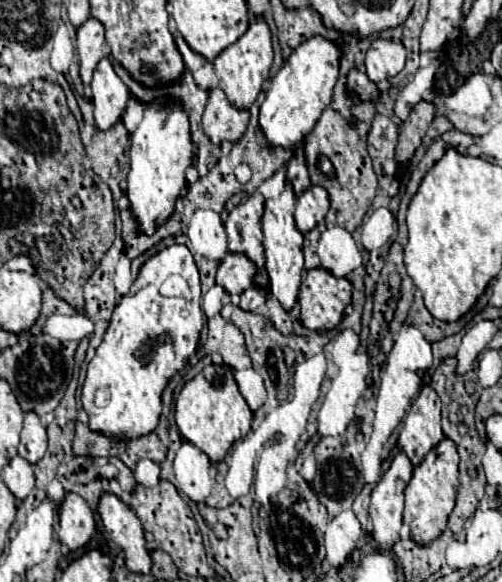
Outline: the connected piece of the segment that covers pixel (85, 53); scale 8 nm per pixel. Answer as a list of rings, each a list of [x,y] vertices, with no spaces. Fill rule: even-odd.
[[[89,16],[77,28],[77,52],[81,60],[81,80],[87,88],[97,62],[109,56],[109,46],[105,40],[105,26],[97,18]]]

